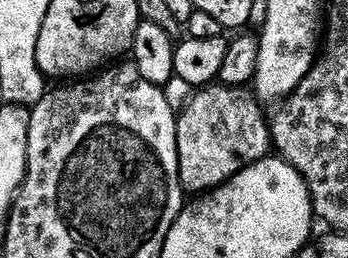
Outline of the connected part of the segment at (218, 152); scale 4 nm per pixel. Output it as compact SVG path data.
M211 83L193 90L194 93L186 101L183 109L179 108L176 113L176 155L178 156L178 181L182 184L183 190L190 195L201 195L208 189L214 189L218 185L223 185L228 178L236 175L245 165L251 165L254 161L259 161L262 157L267 156L271 152L272 142L270 139L270 126L266 115L262 115L263 106L260 104L259 98L253 92L247 91L245 88L236 85L224 85L221 83Z

